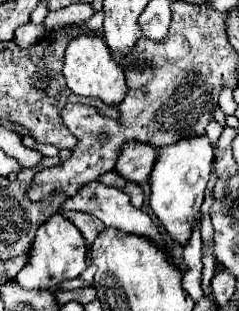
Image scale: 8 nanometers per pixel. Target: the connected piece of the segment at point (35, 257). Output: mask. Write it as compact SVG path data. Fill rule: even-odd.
M53 214L45 224L39 226L33 248L29 252L29 262L23 266L23 270L17 274L17 284L27 290L49 290L57 292L59 284L77 278L85 268L89 266L87 258L87 248L85 248L85 238L79 234L73 222L69 222L61 214Z

